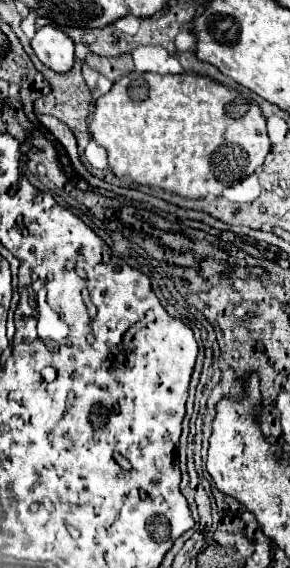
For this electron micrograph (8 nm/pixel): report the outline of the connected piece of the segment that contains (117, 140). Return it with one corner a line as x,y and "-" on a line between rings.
186,72
176,76
126,74
114,82
108,94
96,98
90,134
94,142
106,150
108,164
118,178
128,176
136,184
170,190
184,198
220,196
224,188
244,180
262,166
272,146
266,134
266,118
258,106
248,104
236,90
222,86
212,78

